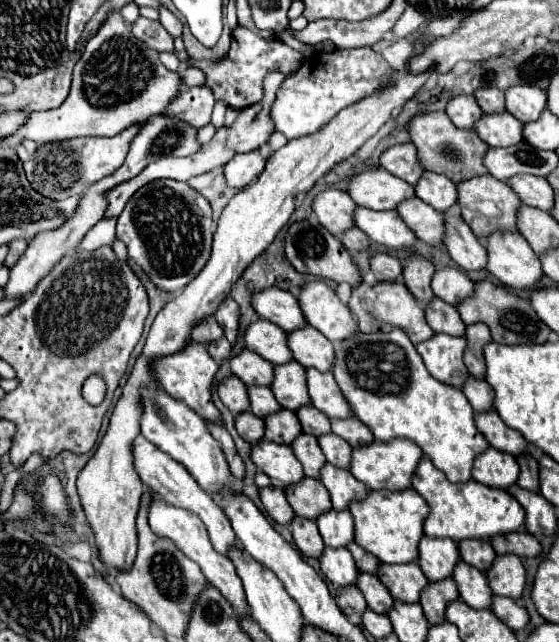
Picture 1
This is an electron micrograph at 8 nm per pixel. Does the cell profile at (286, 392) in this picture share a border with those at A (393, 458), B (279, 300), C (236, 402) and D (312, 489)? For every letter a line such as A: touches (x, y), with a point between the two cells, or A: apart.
A: apart
B: apart
C: apart
D: apart

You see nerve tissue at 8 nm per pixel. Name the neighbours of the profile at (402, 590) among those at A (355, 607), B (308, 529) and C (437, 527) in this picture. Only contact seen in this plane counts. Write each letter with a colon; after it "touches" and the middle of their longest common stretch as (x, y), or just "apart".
A: apart
B: apart
C: apart

